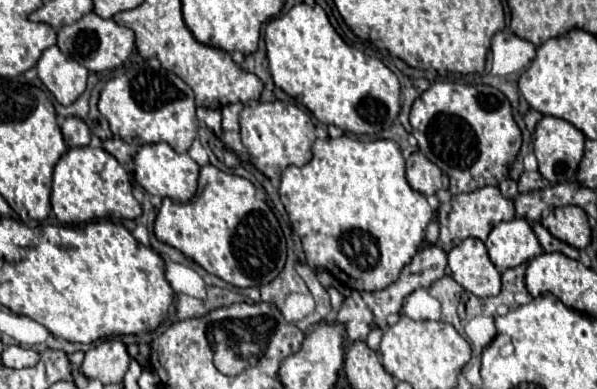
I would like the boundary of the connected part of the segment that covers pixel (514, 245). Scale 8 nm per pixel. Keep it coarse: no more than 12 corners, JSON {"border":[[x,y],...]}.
{"border":[[529,222],[497,224],[485,246],[499,270],[543,252]]}

